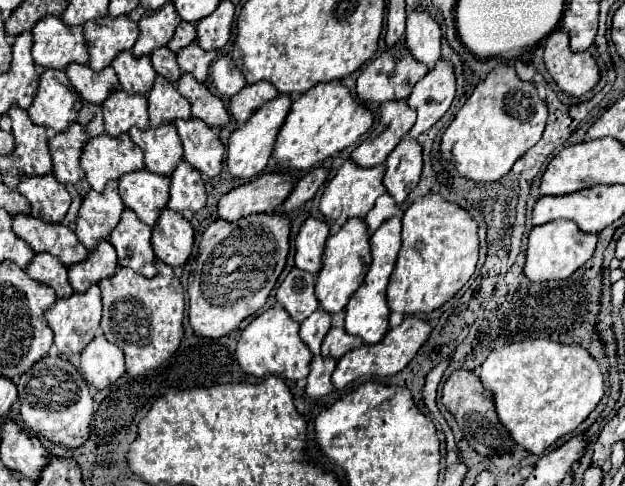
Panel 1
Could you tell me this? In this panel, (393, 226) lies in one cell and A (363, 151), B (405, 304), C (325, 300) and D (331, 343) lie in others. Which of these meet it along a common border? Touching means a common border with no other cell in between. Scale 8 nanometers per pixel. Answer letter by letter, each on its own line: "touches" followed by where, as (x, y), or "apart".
A: apart
B: touches (394, 265)
C: touches (365, 272)
D: touches (353, 335)

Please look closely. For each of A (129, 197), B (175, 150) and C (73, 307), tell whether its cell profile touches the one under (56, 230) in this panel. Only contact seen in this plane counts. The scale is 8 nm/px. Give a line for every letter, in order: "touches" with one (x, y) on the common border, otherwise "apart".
A: apart
B: apart
C: apart

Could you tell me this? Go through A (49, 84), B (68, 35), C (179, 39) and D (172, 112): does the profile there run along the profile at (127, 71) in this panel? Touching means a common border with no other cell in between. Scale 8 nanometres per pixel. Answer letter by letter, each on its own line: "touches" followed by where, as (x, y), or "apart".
A: apart
B: apart
C: apart
D: touches (151, 86)

